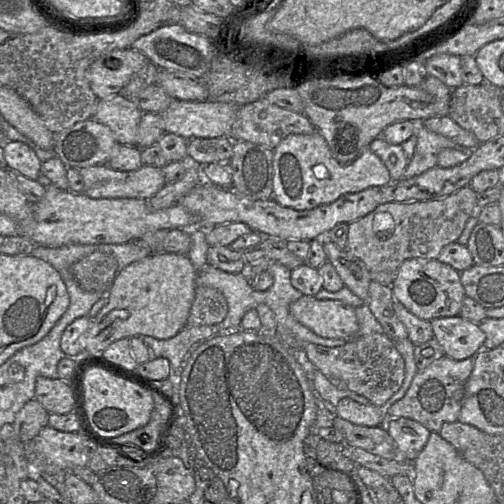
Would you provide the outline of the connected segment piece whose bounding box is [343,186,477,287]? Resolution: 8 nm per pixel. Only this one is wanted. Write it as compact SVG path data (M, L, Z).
M465 186L436 200L381 204L366 216L348 224L348 239L343 250L366 265L372 281L391 287L400 265L405 260L411 258L437 259L445 246L457 242L468 219L477 211L476 200L477 193L470 186Z

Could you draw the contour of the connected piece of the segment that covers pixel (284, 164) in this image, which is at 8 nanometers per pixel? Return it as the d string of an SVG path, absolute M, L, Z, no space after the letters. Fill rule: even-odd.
M316 130L311 135L291 134L274 149L273 198L279 205L298 211L329 204L339 197L391 182L386 165L365 148L349 166L341 166L333 157L325 138Z

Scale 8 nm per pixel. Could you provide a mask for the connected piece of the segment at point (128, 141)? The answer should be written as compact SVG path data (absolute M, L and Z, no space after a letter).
M120 94L98 100L93 116L109 127L121 145L137 146L137 132L142 112L132 101Z

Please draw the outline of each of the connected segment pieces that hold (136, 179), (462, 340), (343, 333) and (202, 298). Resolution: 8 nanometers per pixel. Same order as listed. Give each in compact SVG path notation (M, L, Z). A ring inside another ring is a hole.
M107 164L79 169L84 194L92 199L149 200L165 185L162 168L142 165L135 171L118 171Z
M457 316L441 317L430 321L434 338L446 356L465 360L475 356L482 347L486 335L479 324Z
M303 295L289 305L290 314L303 326L318 336L328 339L354 340L359 329L355 307L338 300L318 300Z
M196 286L186 326L218 324L225 318L227 311L227 301L219 290Z

